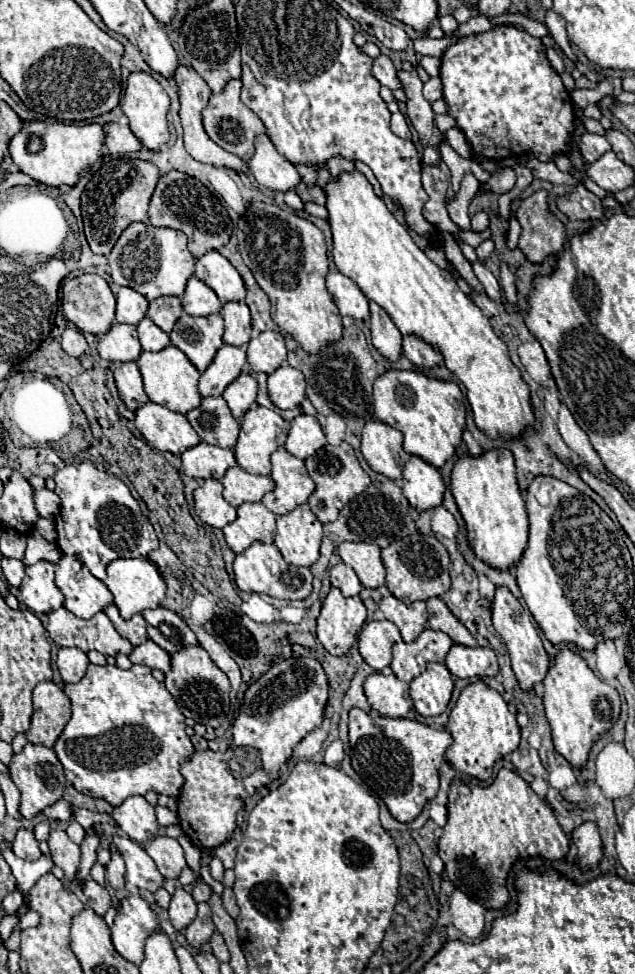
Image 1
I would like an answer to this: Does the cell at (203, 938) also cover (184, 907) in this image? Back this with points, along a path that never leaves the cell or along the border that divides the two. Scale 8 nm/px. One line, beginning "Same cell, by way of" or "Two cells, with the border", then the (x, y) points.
Two cells, with the border (180, 935), (197, 917), (198, 903)

